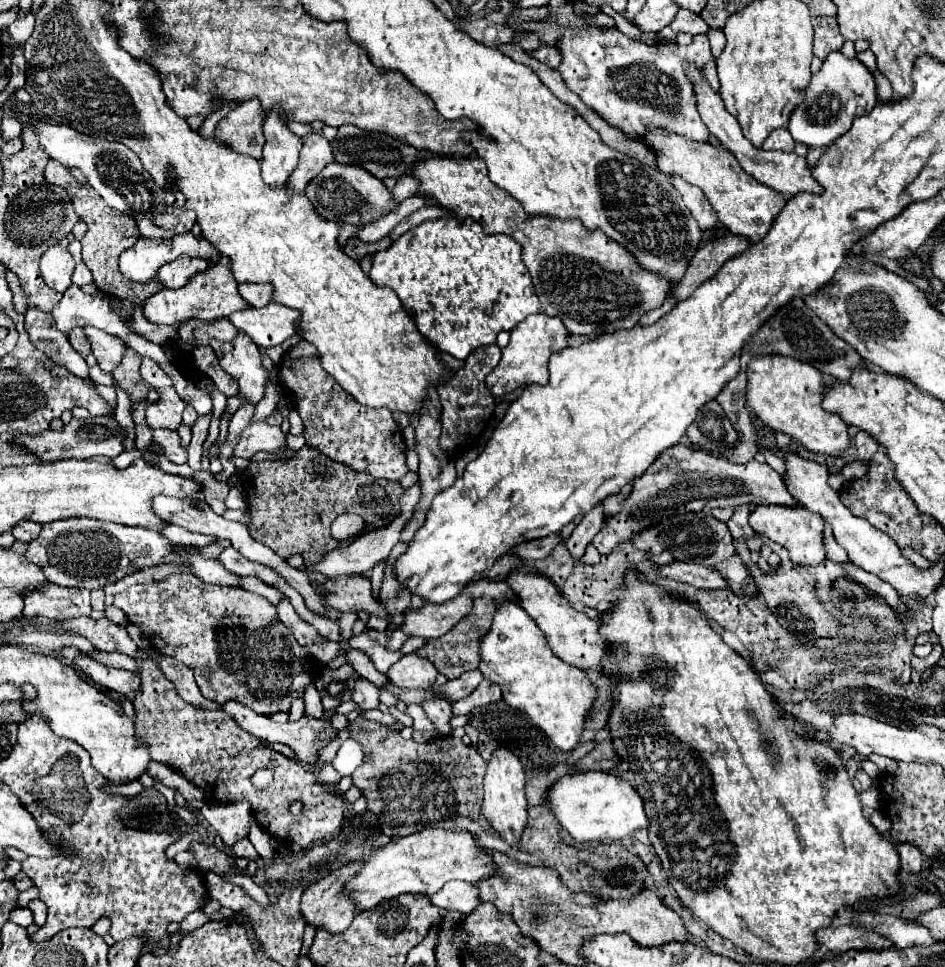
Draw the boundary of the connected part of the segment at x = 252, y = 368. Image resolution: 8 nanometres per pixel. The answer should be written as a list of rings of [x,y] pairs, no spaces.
[[[238,332],[238,338],[234,342],[228,342],[228,344],[226,342],[212,342],[210,346],[214,348],[214,352],[216,352],[218,360],[220,360],[222,370],[228,372],[238,382],[238,394],[232,396],[232,398],[227,398],[227,408],[220,420],[220,431],[216,440],[216,446],[220,449],[226,442],[230,414],[236,408],[244,406],[244,404],[254,404],[256,406],[264,398],[264,394],[266,394],[266,384],[268,382],[278,382],[278,370],[276,368],[274,370],[266,370],[262,366],[260,350],[258,350],[258,346],[254,342],[250,342],[250,338],[246,338],[246,334],[240,334]]]

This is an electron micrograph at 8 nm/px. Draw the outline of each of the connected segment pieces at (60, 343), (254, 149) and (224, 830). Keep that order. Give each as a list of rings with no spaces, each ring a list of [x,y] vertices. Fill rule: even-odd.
[[[34,308],[28,310],[26,312],[26,332],[30,334],[30,340],[34,342],[34,346],[42,348],[50,360],[58,362],[60,366],[68,366],[70,370],[74,370],[74,374],[88,376],[86,360],[76,354],[76,350],[70,346],[66,334],[62,334],[54,326],[50,312],[34,310]]]
[[[256,98],[246,100],[218,122],[214,138],[220,146],[228,146],[240,154],[262,159],[266,142],[263,132],[264,118],[264,110],[260,110]]]
[[[236,802],[226,806],[202,806],[202,818],[214,826],[220,838],[226,838],[226,846],[234,846],[238,840],[248,838],[250,826],[254,824],[254,816],[248,802]]]

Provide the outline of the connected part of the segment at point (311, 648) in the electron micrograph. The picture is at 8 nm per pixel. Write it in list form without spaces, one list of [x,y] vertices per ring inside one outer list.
[[[284,598],[276,606],[276,610],[278,610],[278,618],[282,620],[282,624],[294,632],[294,638],[298,640],[298,644],[302,644],[316,660],[320,660],[322,664],[328,664],[330,660],[336,658],[336,654],[338,654],[338,642],[332,642],[332,640],[324,638],[312,624],[304,622],[294,612],[292,604],[288,602],[288,598]]]

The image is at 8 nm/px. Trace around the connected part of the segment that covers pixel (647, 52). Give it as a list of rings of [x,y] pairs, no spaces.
[[[566,28],[564,38],[558,44],[558,50],[562,54],[562,64],[558,70],[560,70],[566,86],[572,92],[576,92],[588,108],[596,110],[610,126],[614,126],[630,136],[640,136],[652,128],[670,128],[670,132],[676,132],[680,136],[692,138],[692,140],[702,140],[702,142],[708,140],[710,132],[706,130],[706,124],[698,118],[698,110],[694,106],[692,82],[682,72],[684,62],[694,62],[696,66],[702,68],[712,58],[706,34],[694,36],[694,42],[688,46],[680,46],[674,42],[672,44],[654,42],[650,46],[650,44],[628,38],[626,34],[622,34],[616,28],[590,28],[584,34],[578,34],[578,32]]]

